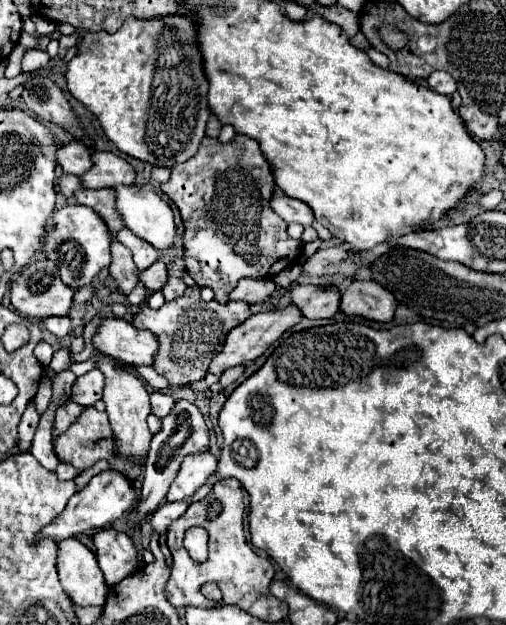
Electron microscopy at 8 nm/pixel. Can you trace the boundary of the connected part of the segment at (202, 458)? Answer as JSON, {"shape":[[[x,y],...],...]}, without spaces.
{"shape":[[[198,452],[194,456],[186,456],[178,476],[170,484],[166,500],[176,502],[194,496],[196,490],[204,486],[210,476],[216,474],[216,470],[218,470],[218,458],[212,452]]]}

